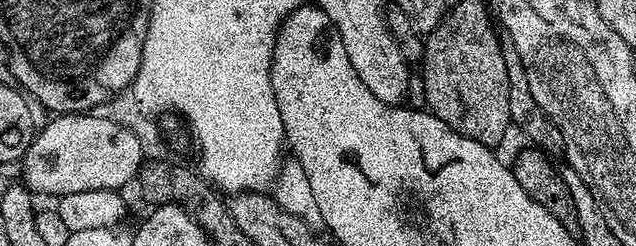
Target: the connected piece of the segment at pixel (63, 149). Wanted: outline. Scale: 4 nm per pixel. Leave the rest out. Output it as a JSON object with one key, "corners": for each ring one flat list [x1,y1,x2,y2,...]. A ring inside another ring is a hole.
{"corners":[[62,113,48,119,34,133,27,155,21,161,23,180,33,191,53,198,89,190,123,190,130,180,132,183,138,177,145,163,143,154,145,156,145,147,133,130,97,115,90,117,86,114]]}

